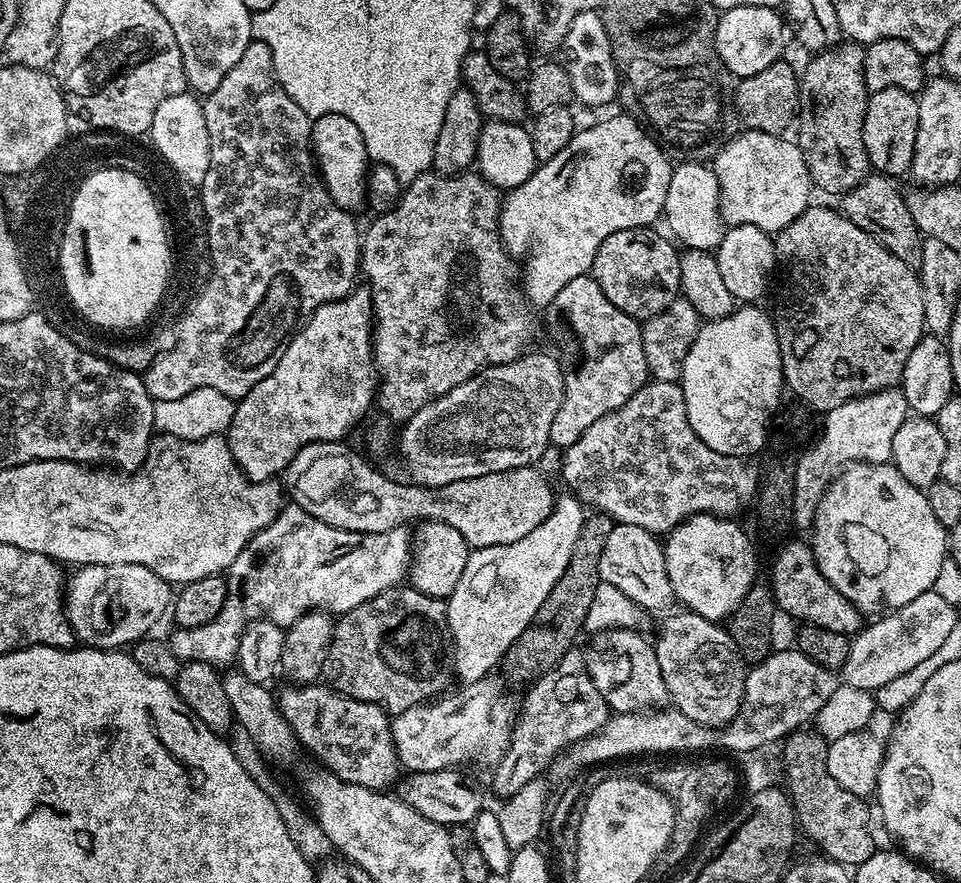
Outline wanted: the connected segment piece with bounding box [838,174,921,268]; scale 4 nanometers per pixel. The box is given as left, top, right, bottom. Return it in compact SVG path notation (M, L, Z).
M870 174L858 186L843 193L838 206L854 226L866 230L868 234L882 242L896 258L901 258L908 265L916 268L920 265L920 240L916 235L912 214L907 208L905 197L893 184L895 183L883 174Z

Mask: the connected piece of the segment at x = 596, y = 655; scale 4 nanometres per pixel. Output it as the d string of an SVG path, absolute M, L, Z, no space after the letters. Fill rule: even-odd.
M610 628L591 637L592 653L589 651L586 656L588 672L609 709L615 713L644 712L663 707L669 701L653 641L643 634L634 628Z

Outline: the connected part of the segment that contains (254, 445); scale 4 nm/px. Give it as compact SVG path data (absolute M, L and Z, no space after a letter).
M360 287L343 300L326 302L315 308L276 357L274 370L262 378L258 386L239 397L226 439L234 462L248 479L259 482L279 477L294 456L311 443L343 441L348 428L363 418L371 404L373 407L378 392L378 373L372 359L372 293L367 287Z

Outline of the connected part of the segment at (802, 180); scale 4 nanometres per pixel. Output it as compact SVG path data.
M744 130L716 156L714 169L720 187L720 216L725 225L749 224L769 234L779 234L794 218L810 207L808 200L814 193L814 185L799 143L792 144L783 135Z

